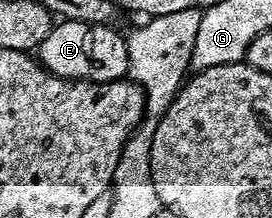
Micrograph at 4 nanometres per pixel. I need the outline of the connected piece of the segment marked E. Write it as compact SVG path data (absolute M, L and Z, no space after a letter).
M62 20L52 26L49 37L37 49L42 65L65 79L83 79L95 83L124 78L128 74L128 49L124 36L108 24Z

